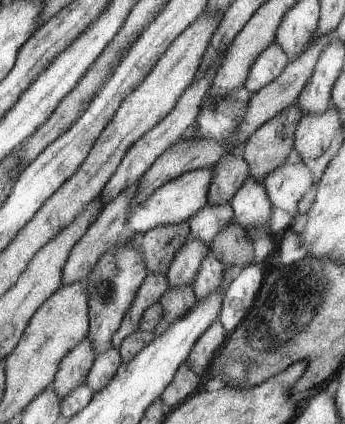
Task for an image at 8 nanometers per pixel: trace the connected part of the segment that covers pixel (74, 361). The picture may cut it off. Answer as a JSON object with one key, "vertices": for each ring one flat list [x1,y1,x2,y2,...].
{"vertices":[[87,337,63,359,52,384,60,400,69,396,74,388,88,384,89,373,96,362,96,356,96,348,93,348,93,342]]}

